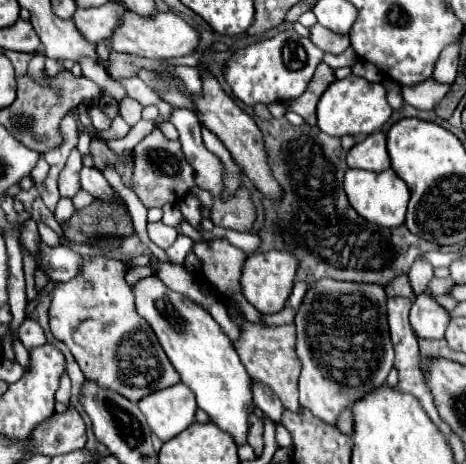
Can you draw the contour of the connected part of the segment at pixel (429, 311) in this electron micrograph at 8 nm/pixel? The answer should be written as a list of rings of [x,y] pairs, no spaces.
[[[428,291],[416,297],[410,311],[410,325],[418,337],[442,339],[448,323],[450,313],[444,307],[440,307],[440,303],[432,295],[428,295]]]

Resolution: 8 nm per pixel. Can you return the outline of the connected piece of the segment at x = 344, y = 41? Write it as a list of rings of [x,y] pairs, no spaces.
[[[314,25],[314,27],[310,29],[310,33],[312,33],[312,35],[310,35],[312,43],[314,43],[316,47],[320,47],[322,51],[328,51],[328,53],[338,55],[338,53],[342,53],[342,51],[346,51],[346,49],[350,47],[348,35],[334,33],[334,31],[330,31],[330,29],[322,27],[322,25]]]

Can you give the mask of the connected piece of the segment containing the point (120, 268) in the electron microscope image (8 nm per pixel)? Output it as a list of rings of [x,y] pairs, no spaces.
[[[84,257],[82,273],[52,291],[50,329],[56,339],[68,345],[88,381],[118,391],[136,403],[150,391],[178,383],[180,377],[164,355],[152,327],[138,315],[124,273],[124,263],[118,259]]]

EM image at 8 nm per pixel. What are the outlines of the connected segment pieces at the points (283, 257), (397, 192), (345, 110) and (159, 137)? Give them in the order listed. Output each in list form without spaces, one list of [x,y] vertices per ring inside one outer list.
[[[268,251],[268,253],[254,253],[248,255],[242,271],[242,293],[260,313],[272,315],[284,309],[296,281],[298,259],[290,251]]]
[[[348,169],[344,175],[344,191],[348,195],[350,205],[356,209],[356,213],[362,215],[364,219],[368,219],[370,223],[376,223],[380,227],[398,227],[404,223],[410,191],[408,191],[406,183],[392,169],[386,169],[380,173]]]
[[[348,75],[344,79],[336,79],[320,97],[318,103],[318,127],[332,135],[370,135],[378,131],[388,117],[392,115],[392,107],[386,101],[386,87],[382,83],[372,83],[356,75]]]
[[[154,129],[134,147],[134,171],[132,171],[132,189],[146,209],[162,207],[164,203],[180,201],[188,189],[194,185],[192,167],[188,167],[184,153],[178,141],[164,137],[160,129]]]

